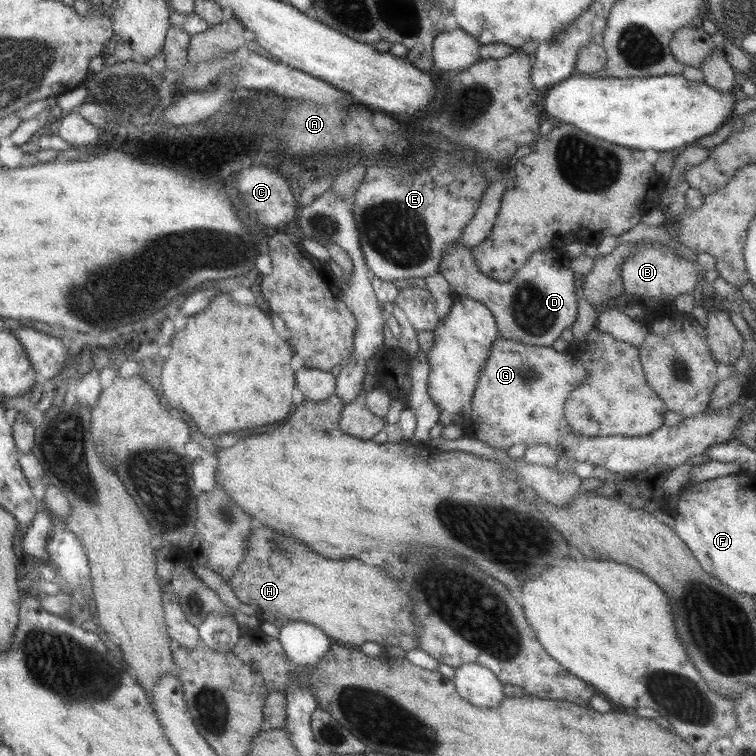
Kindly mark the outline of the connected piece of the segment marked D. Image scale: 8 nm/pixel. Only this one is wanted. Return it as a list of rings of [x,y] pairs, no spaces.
[[[450,243],[442,251],[437,272],[447,280],[455,297],[467,297],[477,300],[489,309],[494,316],[498,336],[505,340],[535,346],[551,347],[551,344],[561,336],[561,331],[567,326],[572,326],[576,317],[576,287],[574,284],[574,272],[565,266],[567,258],[563,258],[555,249],[532,252],[526,263],[518,268],[509,280],[498,282],[485,276],[474,263],[471,252],[472,247],[459,243]]]

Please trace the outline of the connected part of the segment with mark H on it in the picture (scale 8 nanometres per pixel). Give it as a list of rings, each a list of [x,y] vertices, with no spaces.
[[[267,526],[251,530],[244,559],[227,582],[237,600],[243,604],[251,604],[260,620],[273,623],[277,628],[291,620],[303,620],[317,626],[334,642],[339,640],[357,648],[365,642],[381,644],[385,649],[399,647],[405,651],[417,647],[415,616],[411,614],[409,604],[411,600],[395,580],[391,580],[379,568],[367,566],[359,560],[327,560],[311,552],[311,548],[303,546],[303,542],[279,534]]]

